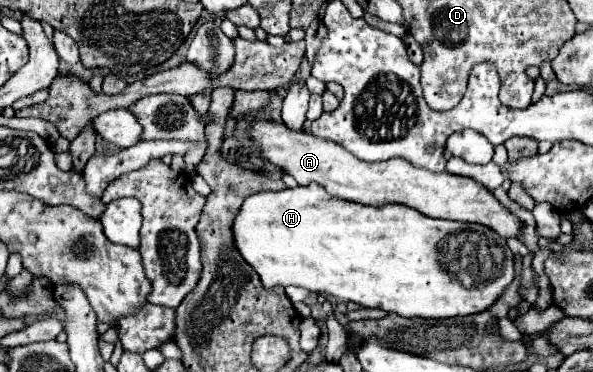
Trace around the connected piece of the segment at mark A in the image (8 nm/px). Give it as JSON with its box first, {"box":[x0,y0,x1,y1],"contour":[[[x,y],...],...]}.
{"box":[249,121,521,237],"contour":[[[257,121],[253,123],[249,135],[257,141],[263,157],[287,171],[299,185],[319,183],[327,189],[329,195],[339,199],[349,199],[365,205],[383,207],[385,203],[401,203],[407,207],[425,213],[435,219],[455,219],[465,223],[481,223],[497,231],[501,237],[517,237],[521,229],[521,221],[509,213],[489,189],[481,187],[481,183],[451,175],[447,171],[431,173],[425,169],[417,169],[405,159],[389,159],[381,163],[367,163],[345,151],[341,145],[329,139],[317,139],[313,135],[305,135],[303,131],[287,129],[283,123]]]}

